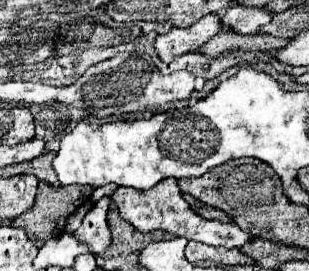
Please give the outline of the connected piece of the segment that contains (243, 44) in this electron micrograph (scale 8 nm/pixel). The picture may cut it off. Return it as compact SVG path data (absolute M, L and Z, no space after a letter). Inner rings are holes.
M222 30L222 34L216 34L206 46L202 46L200 52L204 52L210 58L216 58L228 50L266 50L276 52L284 48L290 40L286 38L274 38L270 34L238 34L234 30Z

